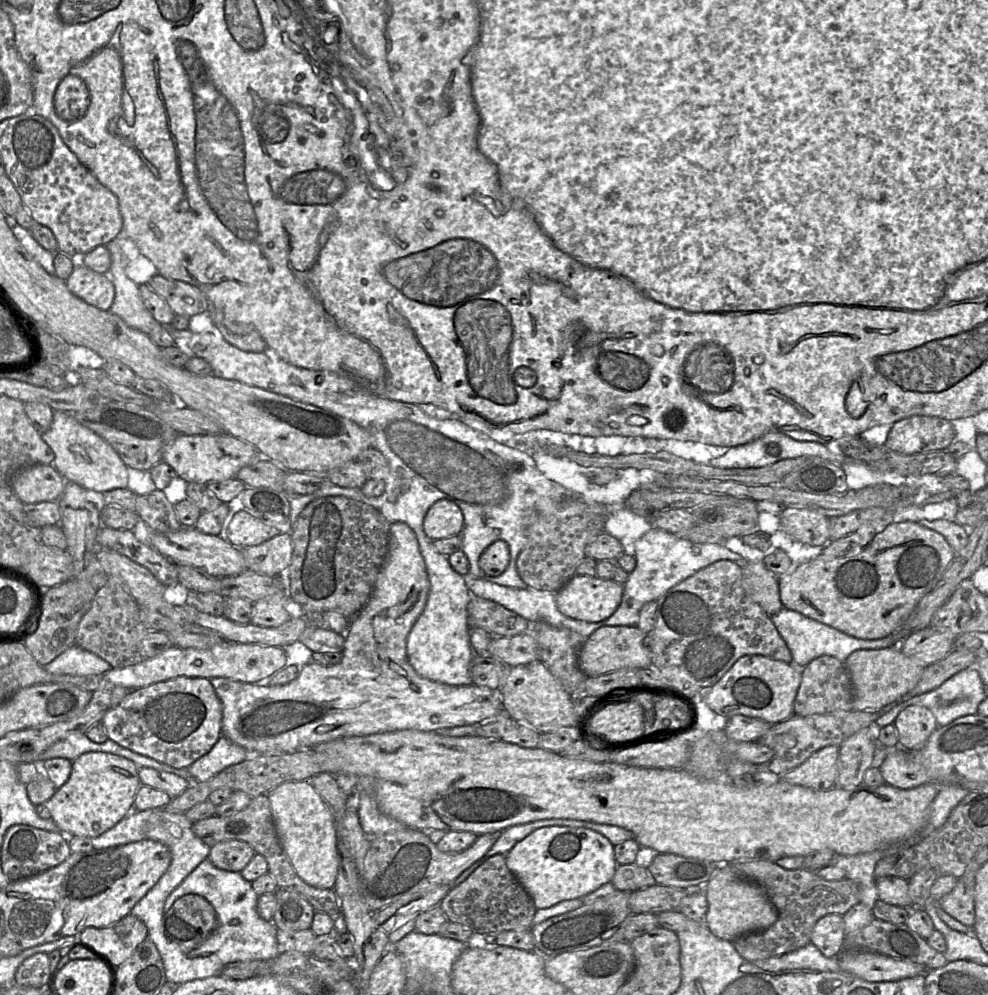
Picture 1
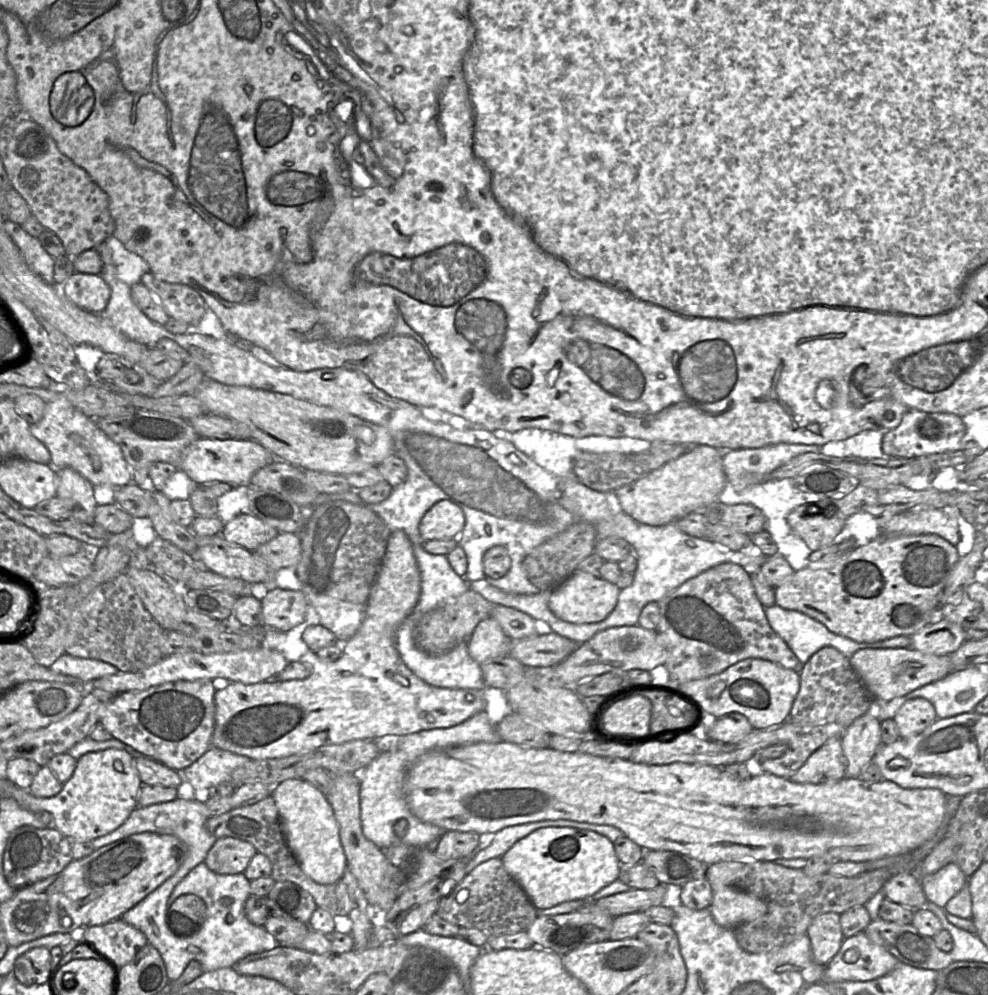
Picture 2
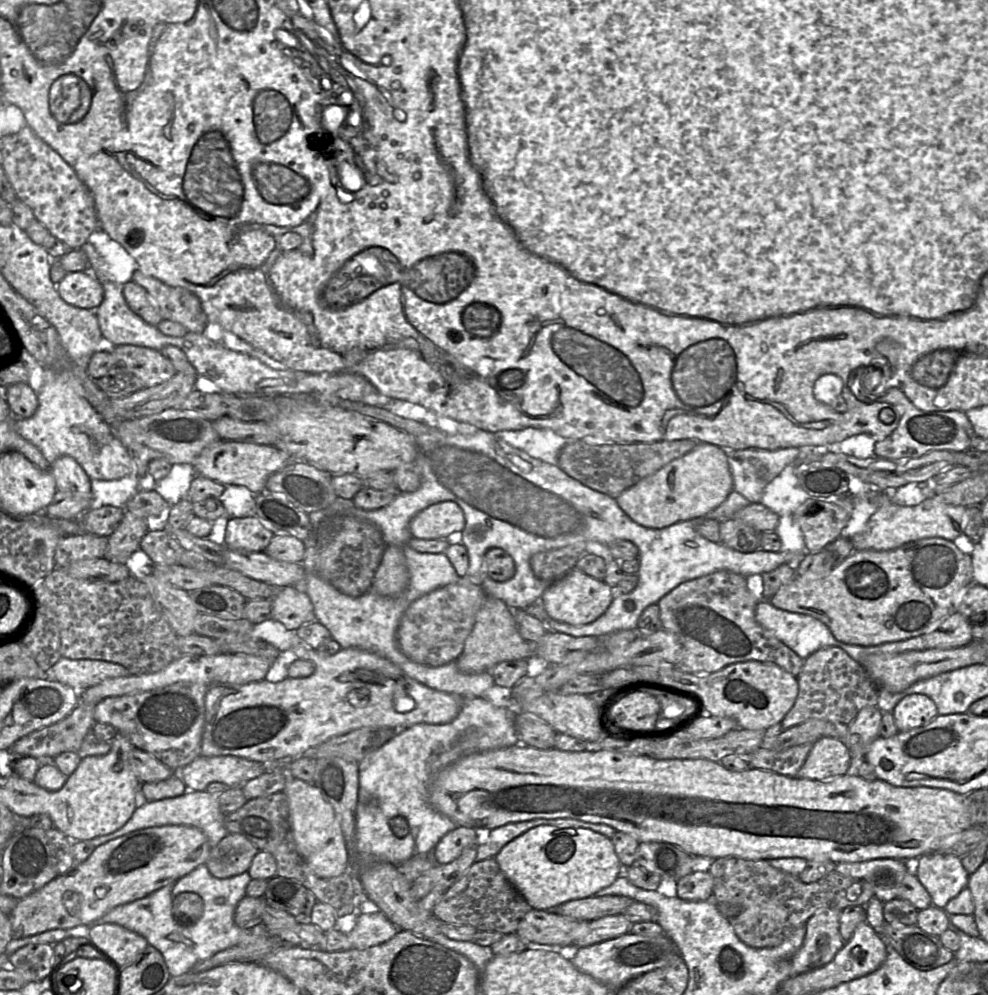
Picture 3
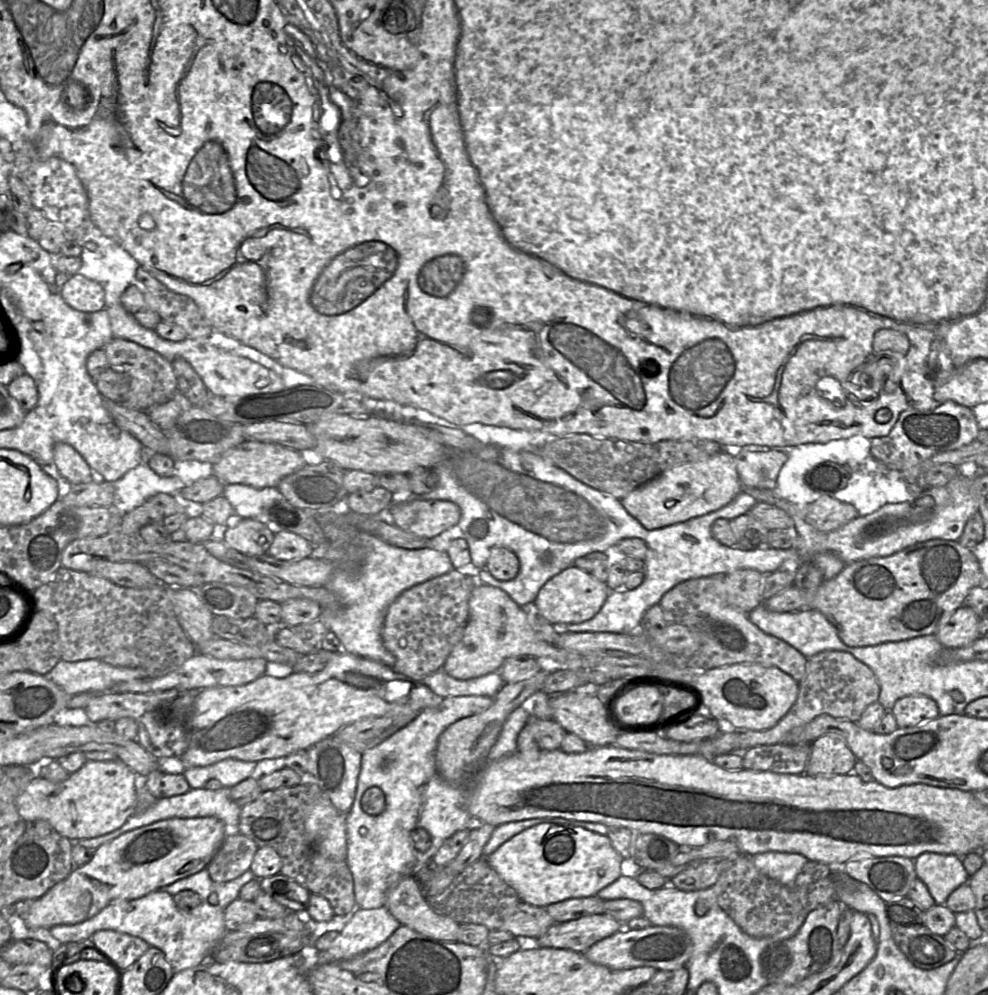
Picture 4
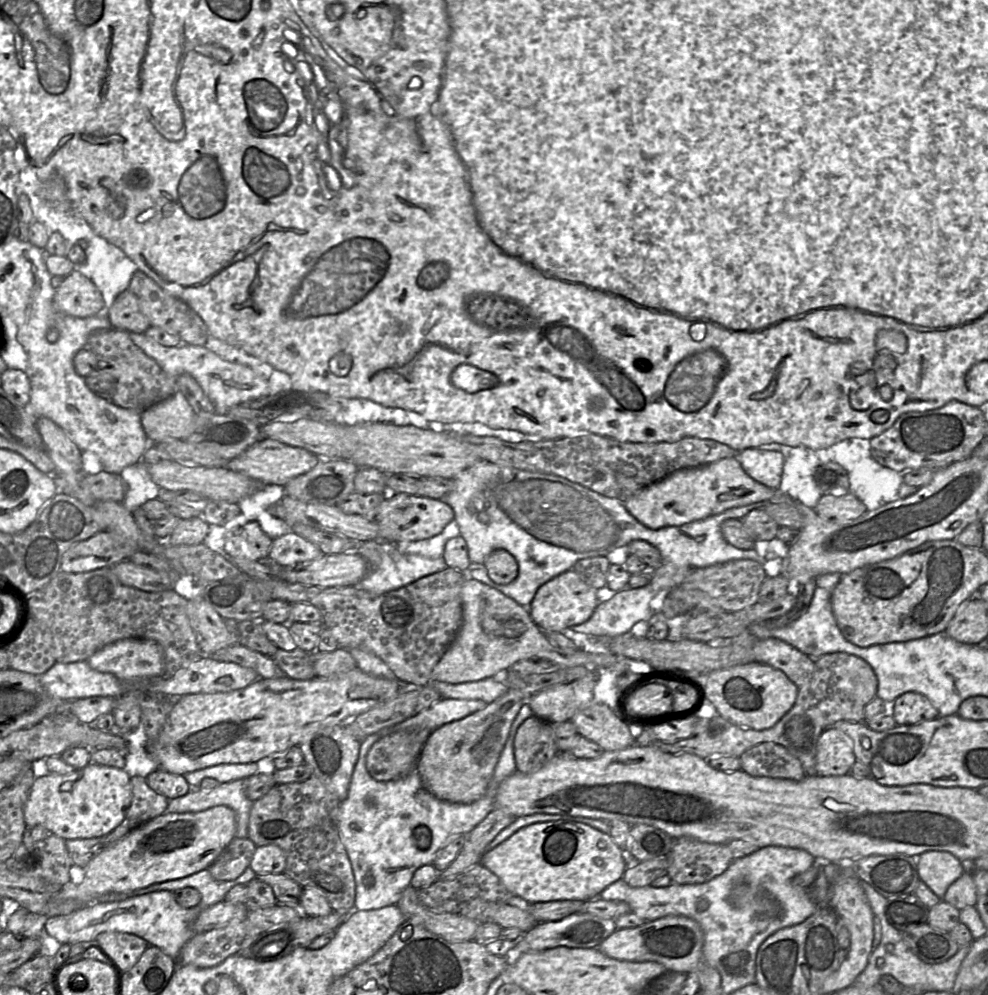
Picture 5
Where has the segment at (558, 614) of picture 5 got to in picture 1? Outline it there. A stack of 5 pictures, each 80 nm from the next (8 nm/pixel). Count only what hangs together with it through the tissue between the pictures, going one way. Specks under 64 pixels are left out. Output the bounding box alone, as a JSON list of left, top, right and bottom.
[556,574,624,622]

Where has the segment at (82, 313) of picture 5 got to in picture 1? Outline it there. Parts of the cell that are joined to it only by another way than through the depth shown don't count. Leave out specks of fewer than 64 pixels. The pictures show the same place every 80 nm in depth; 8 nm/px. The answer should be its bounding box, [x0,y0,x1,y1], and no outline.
[65,262,115,310]

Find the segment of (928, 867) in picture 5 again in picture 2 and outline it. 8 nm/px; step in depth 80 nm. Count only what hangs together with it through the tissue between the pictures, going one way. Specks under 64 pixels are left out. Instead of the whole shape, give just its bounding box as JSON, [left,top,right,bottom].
[919,862,968,907]

